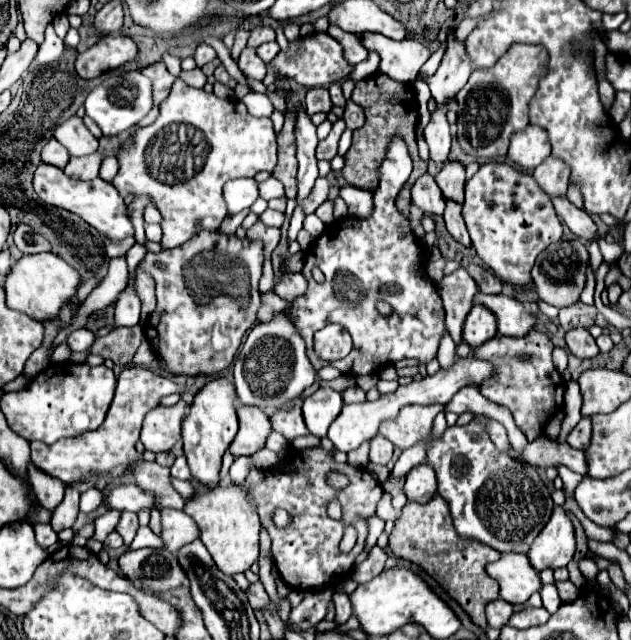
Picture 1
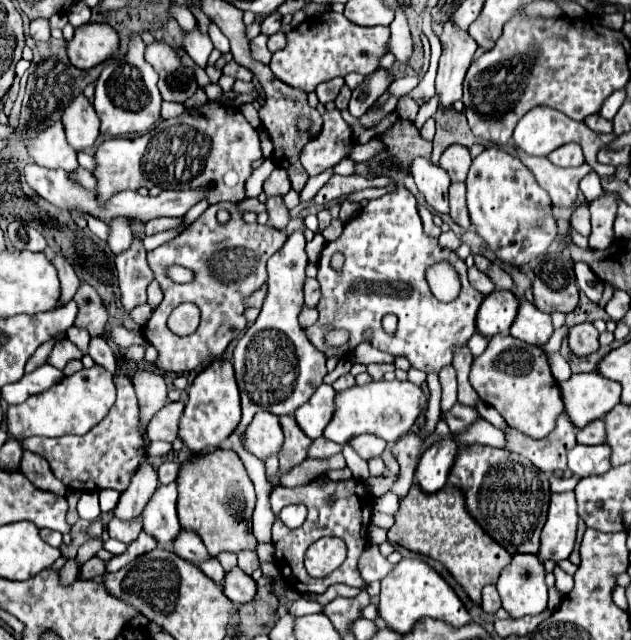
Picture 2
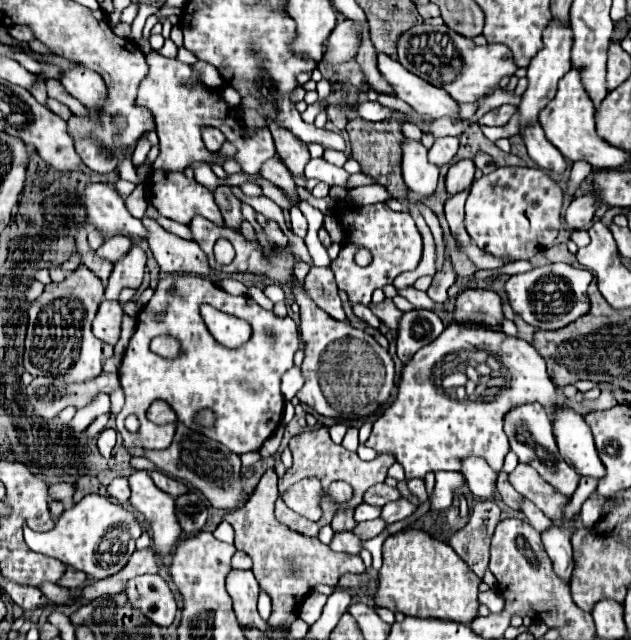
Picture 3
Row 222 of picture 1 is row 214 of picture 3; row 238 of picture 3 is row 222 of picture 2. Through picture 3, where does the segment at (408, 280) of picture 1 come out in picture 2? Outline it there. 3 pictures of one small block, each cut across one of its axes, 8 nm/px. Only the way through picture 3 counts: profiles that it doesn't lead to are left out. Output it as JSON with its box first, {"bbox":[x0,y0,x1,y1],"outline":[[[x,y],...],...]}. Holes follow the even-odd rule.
{"bbox":[306,186,484,374],"outline":[[[398,186],[382,198],[370,200],[356,216],[352,216],[344,224],[342,236],[324,246],[318,268],[318,282],[322,286],[322,298],[318,304],[320,318],[314,326],[306,328],[306,336],[326,356],[346,356],[360,342],[370,342],[382,352],[408,358],[414,368],[430,374],[452,364],[454,350],[464,346],[476,332],[476,314],[484,296],[470,286],[466,262],[458,258],[454,250],[442,248],[436,238],[424,234],[422,220],[416,210],[416,198],[404,186]],[[334,252],[342,252],[346,256],[342,272],[334,272],[330,268]],[[440,260],[454,264],[462,282],[460,296],[448,304],[438,302],[430,294],[424,278],[426,268]],[[386,314],[398,316],[398,330],[394,336],[386,334],[382,328],[382,318]],[[338,328],[348,330],[350,338],[348,344],[334,348],[324,336]],[[366,330],[372,330],[370,340],[364,334]]]}

